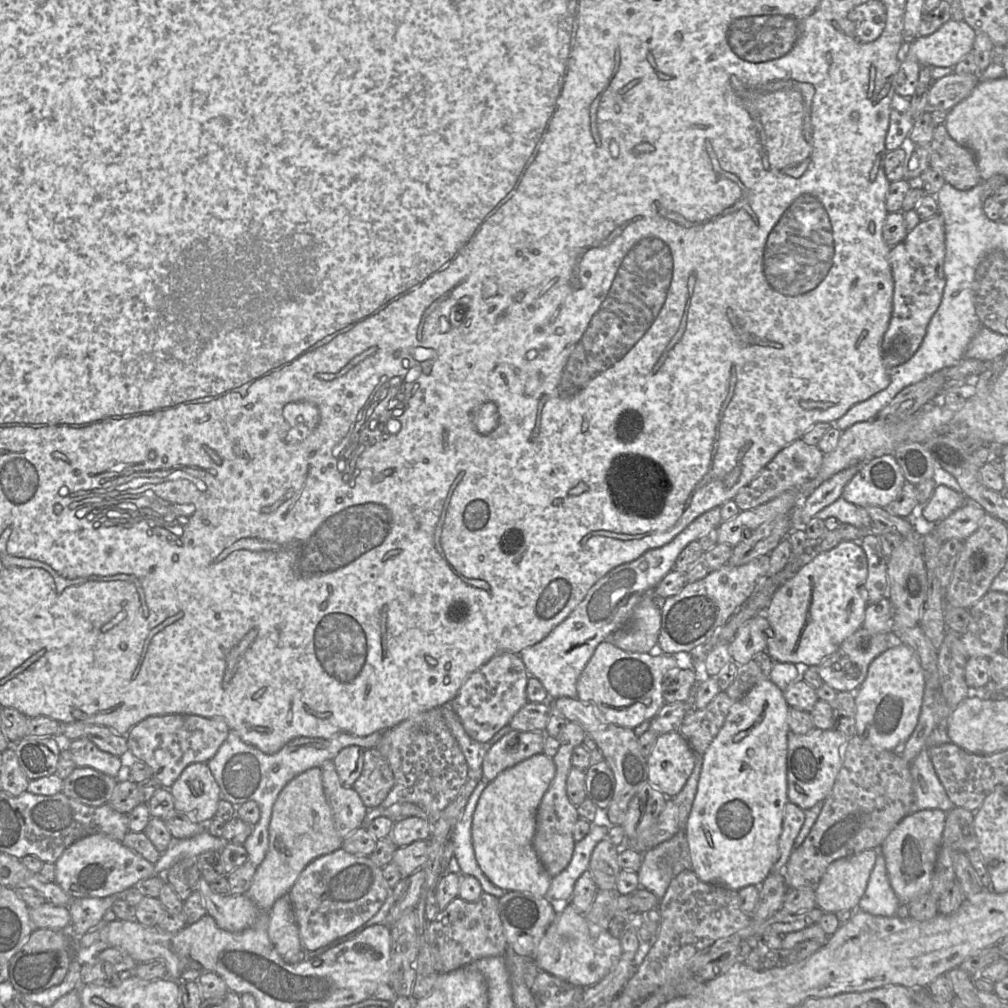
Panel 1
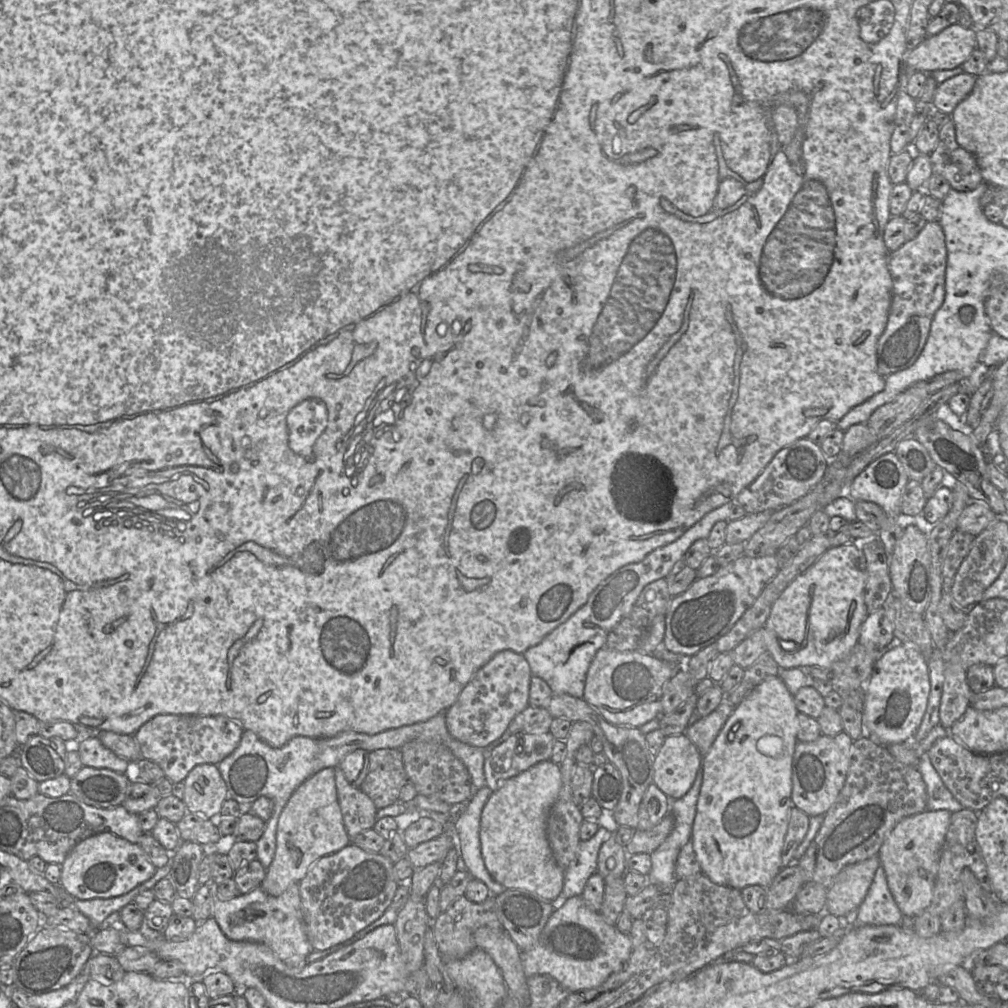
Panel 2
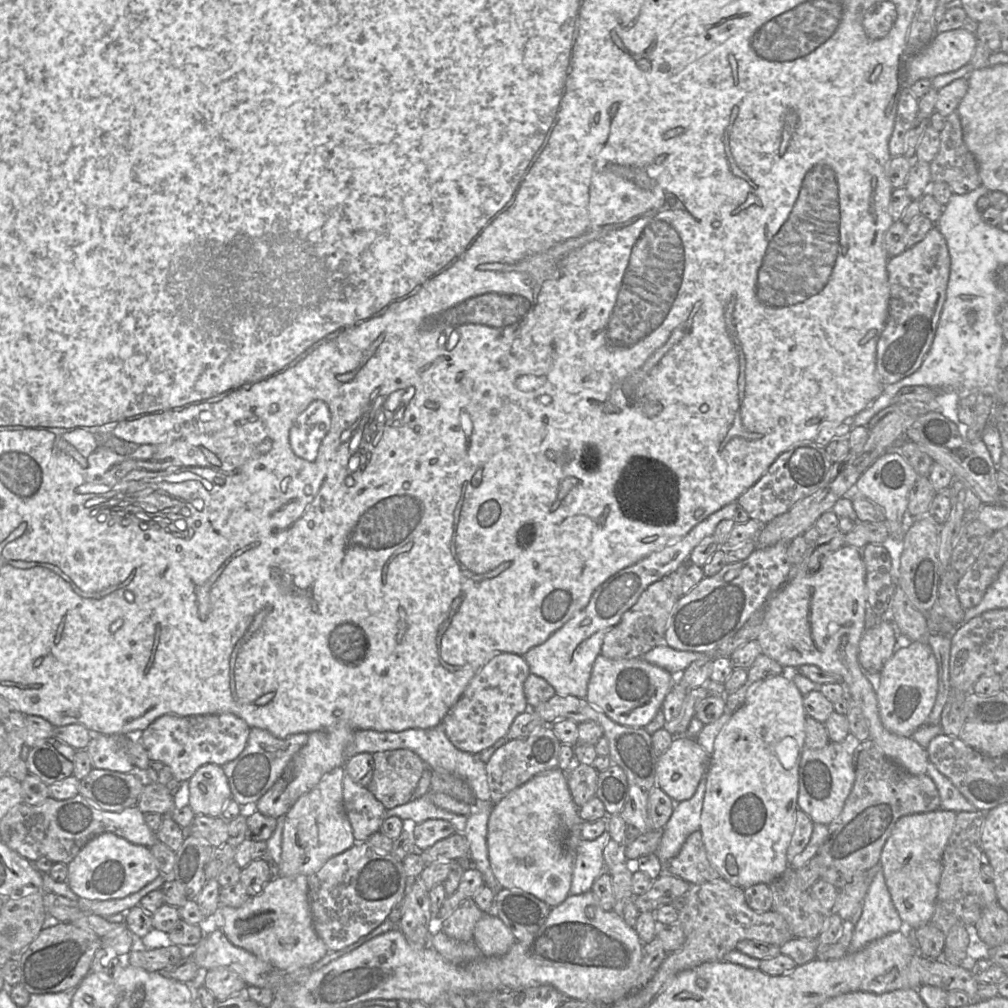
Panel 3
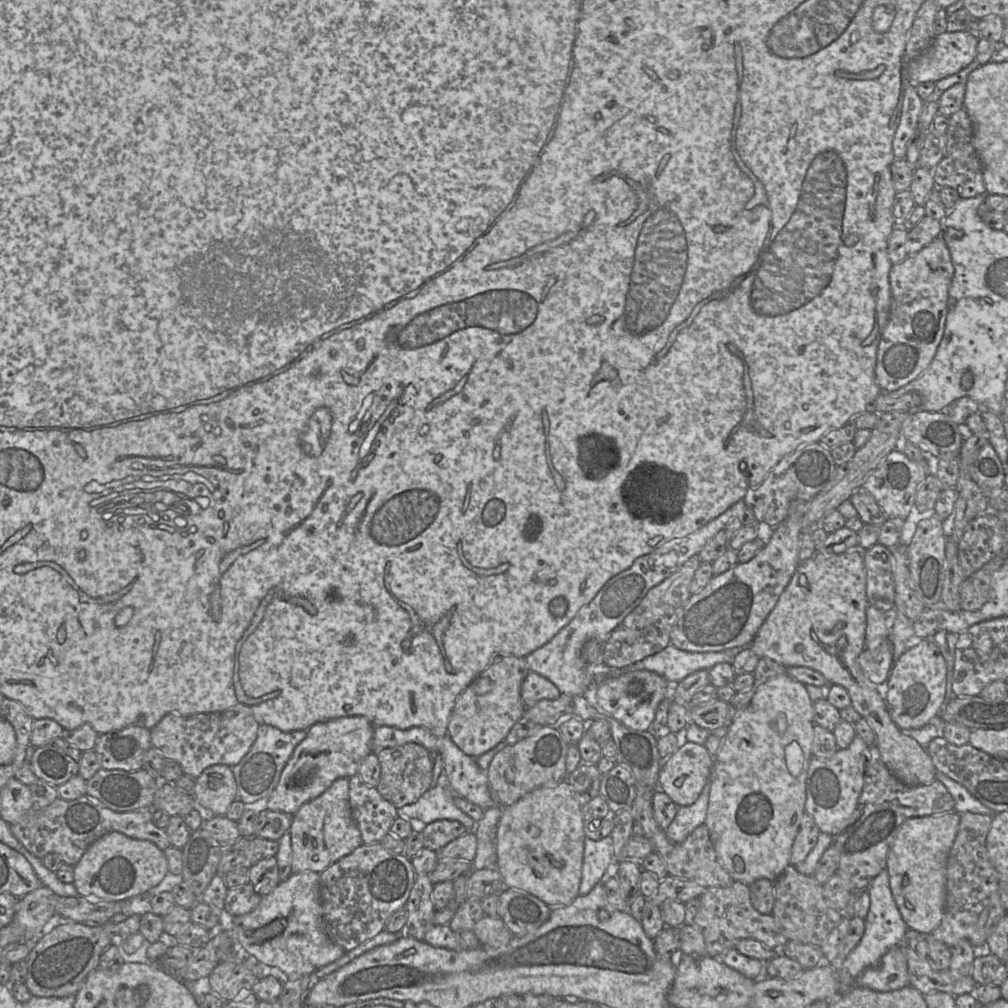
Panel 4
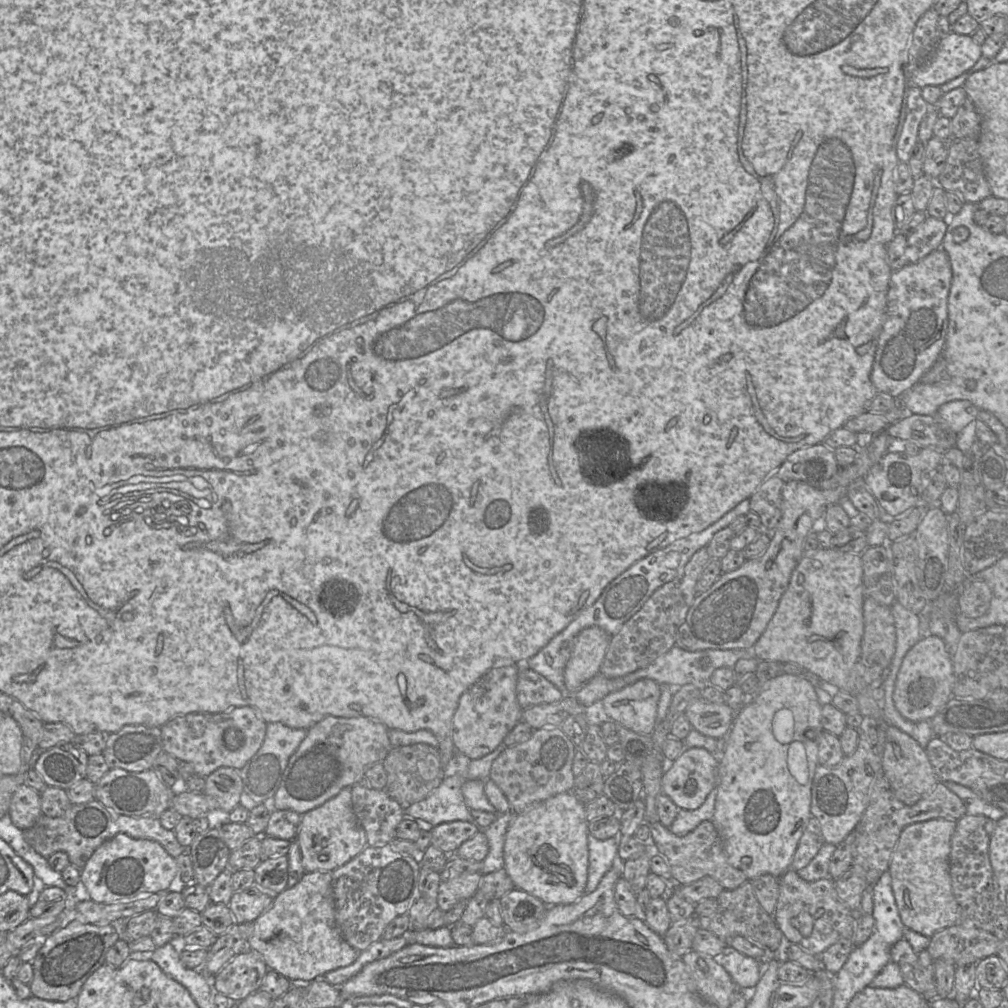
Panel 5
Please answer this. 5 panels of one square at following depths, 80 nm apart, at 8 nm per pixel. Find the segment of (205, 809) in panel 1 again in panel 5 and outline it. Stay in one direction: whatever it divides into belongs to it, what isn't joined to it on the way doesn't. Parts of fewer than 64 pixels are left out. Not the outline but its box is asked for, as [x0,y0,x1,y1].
[203,767,243,814]

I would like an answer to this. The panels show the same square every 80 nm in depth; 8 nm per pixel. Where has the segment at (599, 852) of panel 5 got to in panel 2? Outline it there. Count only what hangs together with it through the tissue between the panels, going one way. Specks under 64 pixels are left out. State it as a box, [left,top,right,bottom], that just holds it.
[560,827,611,899]

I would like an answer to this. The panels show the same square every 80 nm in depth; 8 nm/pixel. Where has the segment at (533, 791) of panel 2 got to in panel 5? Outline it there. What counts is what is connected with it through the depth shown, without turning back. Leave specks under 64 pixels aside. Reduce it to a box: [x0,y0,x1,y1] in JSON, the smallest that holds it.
[504,791,588,905]

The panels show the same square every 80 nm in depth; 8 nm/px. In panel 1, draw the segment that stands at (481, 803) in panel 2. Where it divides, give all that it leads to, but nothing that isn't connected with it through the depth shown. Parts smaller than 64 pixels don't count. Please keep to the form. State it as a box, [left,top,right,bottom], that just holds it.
[453,777,507,899]

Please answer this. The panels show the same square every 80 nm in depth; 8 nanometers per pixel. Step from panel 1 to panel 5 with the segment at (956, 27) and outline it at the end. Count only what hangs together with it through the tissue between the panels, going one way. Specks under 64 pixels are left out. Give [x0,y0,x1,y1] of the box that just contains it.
[910,32,982,86]

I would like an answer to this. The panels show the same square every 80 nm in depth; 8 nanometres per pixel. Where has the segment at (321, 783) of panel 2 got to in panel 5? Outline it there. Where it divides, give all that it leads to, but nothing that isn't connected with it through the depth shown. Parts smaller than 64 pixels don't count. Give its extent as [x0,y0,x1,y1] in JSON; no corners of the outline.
[296,787,368,872]

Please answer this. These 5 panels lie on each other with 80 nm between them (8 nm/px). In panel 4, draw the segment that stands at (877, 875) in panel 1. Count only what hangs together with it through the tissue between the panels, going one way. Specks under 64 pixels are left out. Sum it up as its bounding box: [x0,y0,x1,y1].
[834,869,923,992]

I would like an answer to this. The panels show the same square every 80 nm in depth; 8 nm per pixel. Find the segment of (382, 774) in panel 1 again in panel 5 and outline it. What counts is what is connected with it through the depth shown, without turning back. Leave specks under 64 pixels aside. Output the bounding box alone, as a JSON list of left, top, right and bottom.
[382,743,444,809]

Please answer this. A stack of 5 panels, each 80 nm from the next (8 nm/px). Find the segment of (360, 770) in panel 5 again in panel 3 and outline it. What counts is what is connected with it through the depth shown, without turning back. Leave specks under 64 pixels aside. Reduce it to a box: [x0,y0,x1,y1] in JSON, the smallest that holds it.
[256,723,360,818]

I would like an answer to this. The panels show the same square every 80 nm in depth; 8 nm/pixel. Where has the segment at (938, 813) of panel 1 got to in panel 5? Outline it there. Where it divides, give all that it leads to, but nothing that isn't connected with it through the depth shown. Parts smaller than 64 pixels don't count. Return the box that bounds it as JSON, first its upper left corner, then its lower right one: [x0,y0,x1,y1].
[890,818,962,938]

